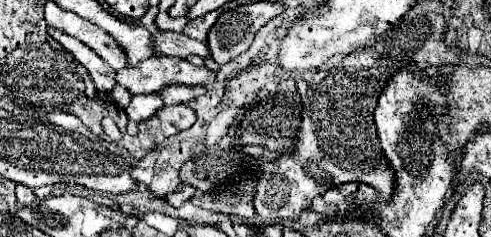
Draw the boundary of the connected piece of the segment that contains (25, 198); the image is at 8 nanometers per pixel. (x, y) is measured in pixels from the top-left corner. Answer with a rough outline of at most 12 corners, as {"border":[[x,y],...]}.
{"border":[[18,184],[16,196],[22,206],[34,202],[34,192],[28,186]]}

